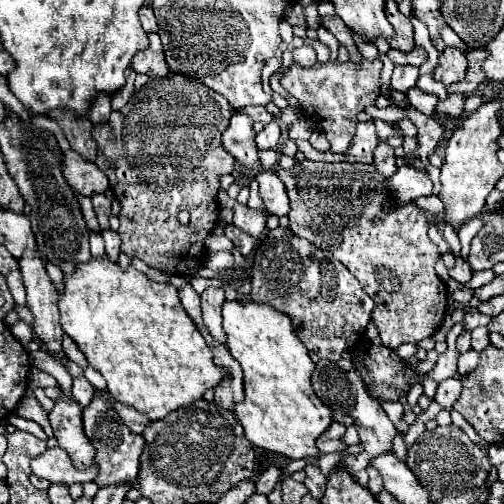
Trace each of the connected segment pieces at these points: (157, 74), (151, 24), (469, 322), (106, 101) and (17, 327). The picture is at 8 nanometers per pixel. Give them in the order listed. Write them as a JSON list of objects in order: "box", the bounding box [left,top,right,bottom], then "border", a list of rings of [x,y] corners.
[{"box":[132,34,170,78],"border":[[[150,34],[150,46],[144,52],[138,52],[132,60],[132,68],[138,74],[148,74],[150,78],[164,78],[170,74],[170,68],[164,60],[164,50],[158,34]]]},{"box":[140,6,158,32],"border":[[[148,6],[140,8],[140,22],[142,22],[142,28],[146,32],[158,32],[158,24],[156,24],[156,18],[152,14],[152,8],[148,8]]]},{"box":[464,308,492,332],"border":[[[468,308],[466,316],[464,316],[464,332],[472,332],[478,326],[486,326],[486,324],[490,324],[490,320],[492,320],[490,316],[482,316],[478,310]]]},{"box":[88,94,112,124],"border":[[[100,94],[100,96],[94,100],[94,104],[92,104],[90,112],[88,112],[88,118],[90,118],[94,124],[102,124],[102,122],[108,120],[110,112],[112,112],[112,108],[110,108],[110,96]]]},{"box":[10,322,32,346],"border":[[[16,322],[14,326],[10,326],[10,332],[20,340],[22,346],[28,346],[32,342],[32,328],[26,322]]]}]

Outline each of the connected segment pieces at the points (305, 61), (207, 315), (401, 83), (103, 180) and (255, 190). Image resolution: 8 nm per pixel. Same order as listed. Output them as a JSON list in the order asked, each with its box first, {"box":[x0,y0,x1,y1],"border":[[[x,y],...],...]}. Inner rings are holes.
[{"box":[294,46,316,66],"border":[[[300,46],[294,50],[294,62],[302,66],[314,66],[316,64],[316,52],[312,46]]]},{"box":[200,288,226,346],"border":[[[208,288],[200,294],[200,298],[202,298],[202,320],[210,336],[214,336],[214,340],[226,346],[226,334],[222,332],[222,314],[220,314],[220,308],[224,304],[224,290]]]},{"box":[390,66,418,92],"border":[[[396,66],[392,80],[390,80],[390,88],[396,92],[408,92],[410,88],[416,86],[418,80],[418,68],[414,66]]]},{"box":[62,150,108,196],"border":[[[74,150],[64,152],[62,168],[64,168],[64,178],[82,196],[104,194],[108,190],[108,178],[106,178],[106,174],[94,162],[86,162]]]},{"box":[248,178,270,216],"border":[[[255,178],[250,183],[250,200],[248,200],[248,206],[254,208],[254,210],[262,210],[266,216],[270,216],[270,212],[266,212],[264,204],[262,204],[262,198],[260,198],[259,186]]]}]

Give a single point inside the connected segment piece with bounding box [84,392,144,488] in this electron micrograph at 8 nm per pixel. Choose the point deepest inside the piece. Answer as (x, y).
(117, 450)

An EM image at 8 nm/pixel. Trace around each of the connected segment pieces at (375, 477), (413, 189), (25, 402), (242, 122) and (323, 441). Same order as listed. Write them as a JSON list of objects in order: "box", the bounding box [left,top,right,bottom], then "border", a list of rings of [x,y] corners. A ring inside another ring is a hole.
[{"box":[366,464,384,494],"border":[[[368,464],[368,468],[366,468],[366,472],[370,474],[370,482],[368,482],[368,490],[372,492],[372,494],[378,494],[384,486],[382,486],[382,476],[378,474],[378,470],[372,466],[372,464]]]},{"box":[382,166,432,212],"border":[[[402,166],[386,182],[386,204],[382,206],[382,212],[392,212],[394,208],[398,208],[398,204],[408,204],[420,196],[430,196],[430,194],[432,194],[430,176],[422,170]]]},{"box":[16,390,54,438],"border":[[[32,390],[26,392],[26,396],[22,398],[20,406],[16,408],[16,414],[20,414],[22,418],[28,418],[28,420],[38,422],[38,424],[44,428],[44,432],[48,434],[49,438],[54,437],[53,429],[50,428],[50,422],[48,422],[48,416],[46,416],[46,412],[42,410],[42,406],[38,404],[38,400],[34,398],[34,392],[32,392]]]},{"box":[222,112,260,170],"border":[[[234,112],[226,132],[222,134],[222,146],[228,154],[232,154],[240,164],[252,170],[260,170],[258,148],[254,144],[256,132],[252,130],[252,120],[244,112]]]},{"box":[316,422,348,452],"border":[[[332,422],[330,428],[316,440],[316,446],[320,452],[344,452],[348,446],[342,442],[342,436],[346,432],[346,426]]]}]

